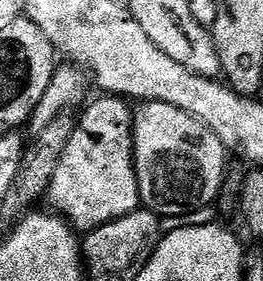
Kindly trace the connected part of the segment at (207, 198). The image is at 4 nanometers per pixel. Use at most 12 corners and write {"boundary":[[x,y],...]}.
{"boundary":[[171,103],[133,115],[141,205],[162,219],[205,209],[225,145]]}

